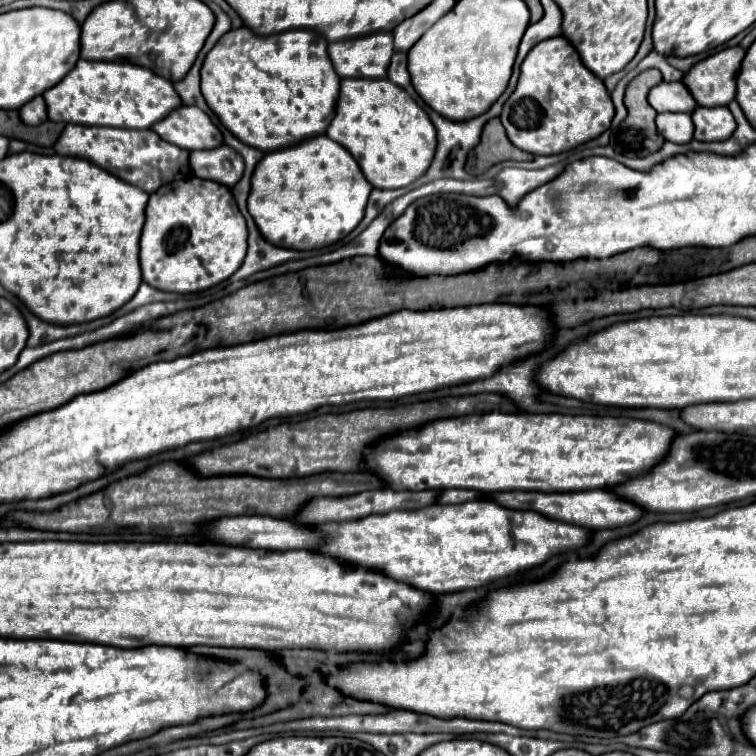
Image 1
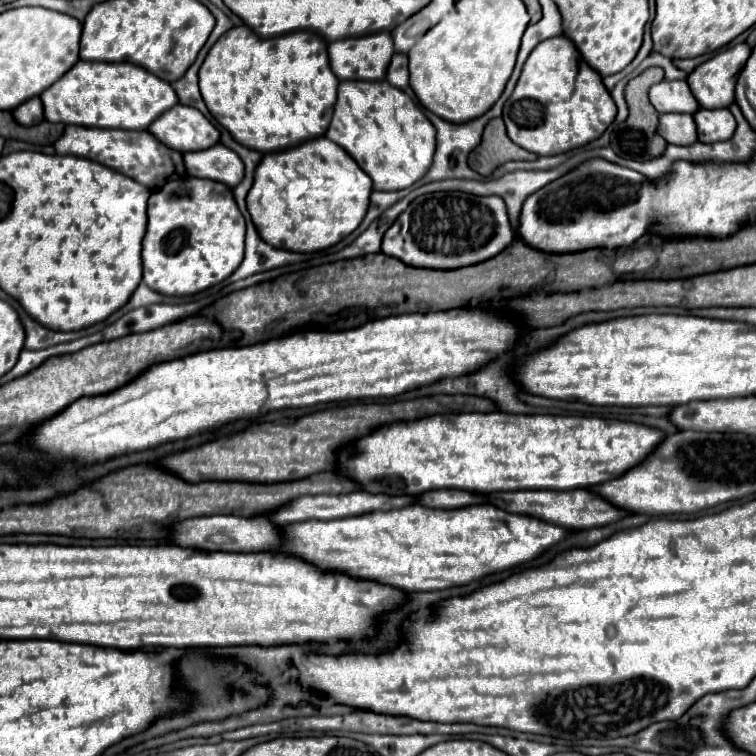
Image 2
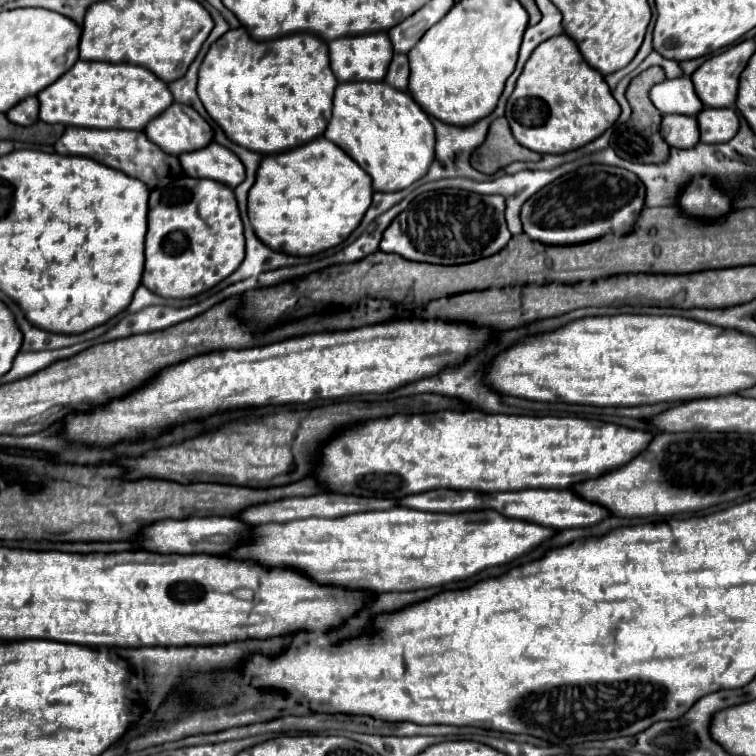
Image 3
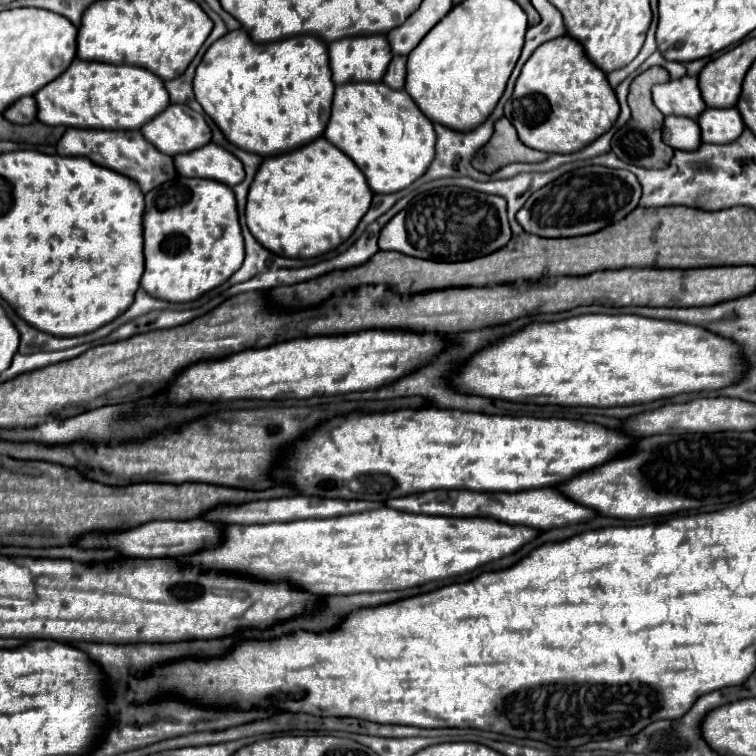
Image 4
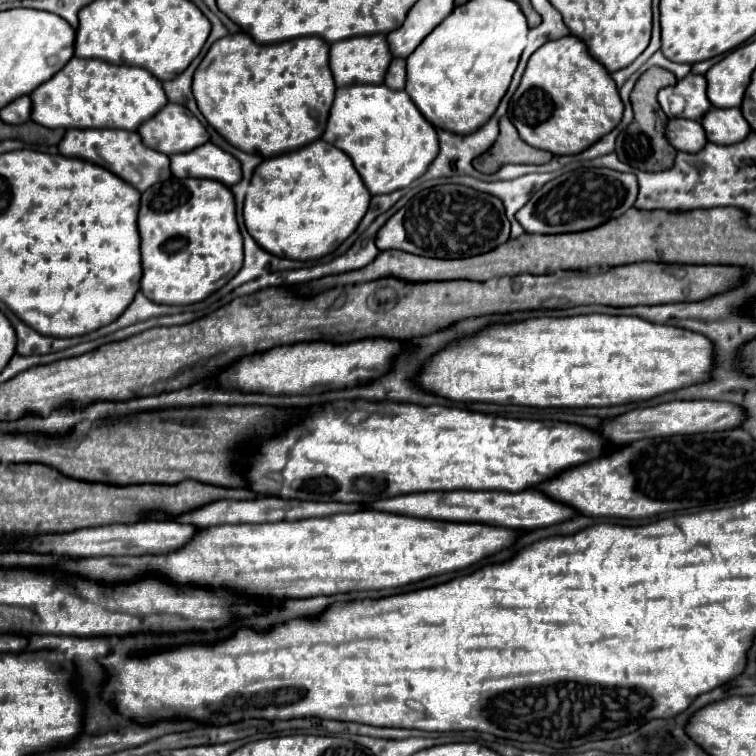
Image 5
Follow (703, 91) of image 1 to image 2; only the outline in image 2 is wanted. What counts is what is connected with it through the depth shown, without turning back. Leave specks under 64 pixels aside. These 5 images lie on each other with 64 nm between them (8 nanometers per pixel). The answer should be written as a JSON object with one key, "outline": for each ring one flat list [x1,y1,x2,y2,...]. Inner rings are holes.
{"outline":[[736,44,700,64,690,76,692,94,704,108,728,108,734,102,734,88,740,70,750,56,748,44]]}

